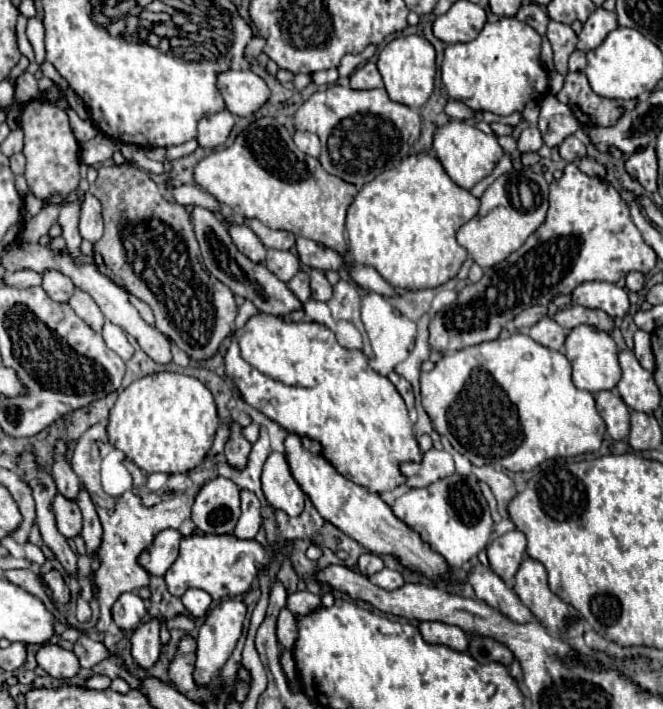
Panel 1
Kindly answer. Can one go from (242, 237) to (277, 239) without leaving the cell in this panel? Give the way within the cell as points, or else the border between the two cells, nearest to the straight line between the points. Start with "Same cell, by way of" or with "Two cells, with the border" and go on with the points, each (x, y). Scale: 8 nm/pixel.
Two cells, with the border (237, 223), (249, 226), (252, 229), (252, 232), (255, 233), (257, 237), (259, 237), (261, 243), (263, 243), (263, 245), (268, 250)

